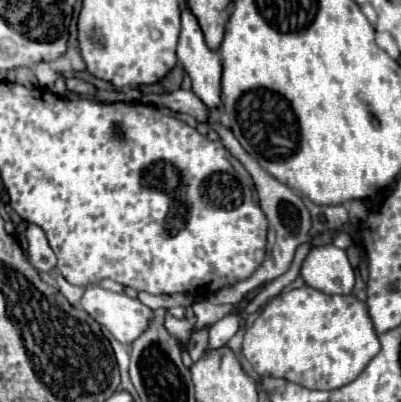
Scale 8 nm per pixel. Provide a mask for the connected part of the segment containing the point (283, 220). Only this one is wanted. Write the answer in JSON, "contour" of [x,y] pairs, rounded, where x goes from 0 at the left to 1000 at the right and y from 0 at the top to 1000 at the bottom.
{"contour":[[[534,306],[534,321],[544,326],[549,336],[549,351],[564,361],[564,371],[574,371],[574,381],[584,391],[594,391],[603,400],[603,410],[613,415],[613,425],[628,435],[633,455],[638,455],[638,470],[643,470],[643,490],[648,490],[648,515],[653,525],[663,530],[668,540],[668,614],[663,614],[663,644],[658,654],[643,664],[643,674],[613,694],[613,699],[599,699],[589,709],[574,709],[574,714],[559,714],[549,719],[544,729],[534,729],[519,749],[529,754],[599,754],[618,724],[648,714],[653,704],[673,704],[683,699],[688,689],[708,684],[718,669],[723,669],[723,654],[728,654],[728,639],[733,639],[733,624],[743,609],[763,604],[768,600],[768,575],[773,575],[773,530],[763,520],[763,510],[753,505],[753,490],[728,475],[723,465],[703,460],[698,450],[688,450],[683,440],[673,440],[673,430],[663,430],[608,371],[603,361],[594,356],[594,346],[579,336],[579,326],[569,326],[559,311],[549,306]]]}

